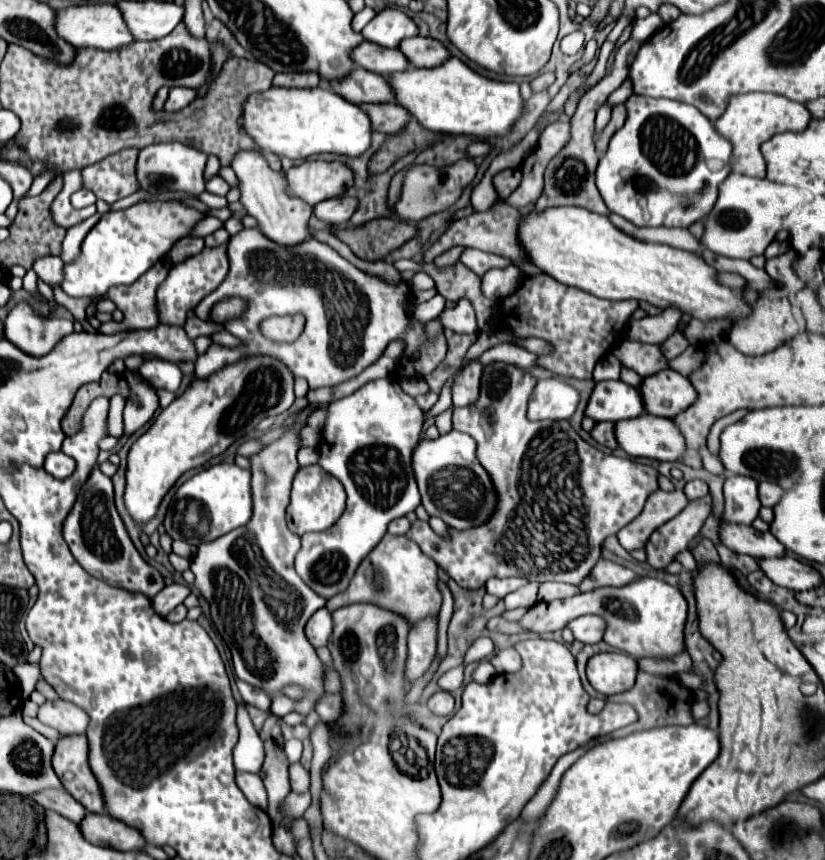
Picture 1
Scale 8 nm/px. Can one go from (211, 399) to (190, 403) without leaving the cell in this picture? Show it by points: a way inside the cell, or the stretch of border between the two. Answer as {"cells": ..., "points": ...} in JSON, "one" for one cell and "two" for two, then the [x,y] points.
{"cells":"one","points":[[208,398]]}

